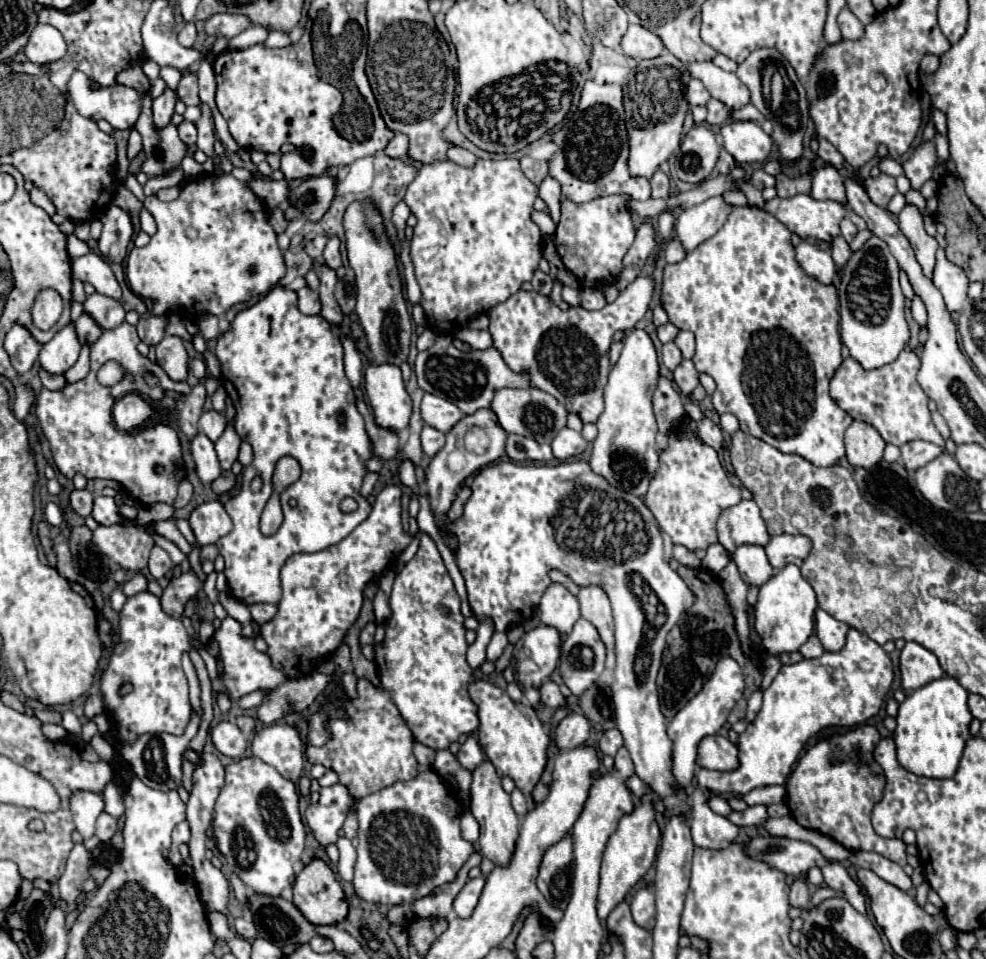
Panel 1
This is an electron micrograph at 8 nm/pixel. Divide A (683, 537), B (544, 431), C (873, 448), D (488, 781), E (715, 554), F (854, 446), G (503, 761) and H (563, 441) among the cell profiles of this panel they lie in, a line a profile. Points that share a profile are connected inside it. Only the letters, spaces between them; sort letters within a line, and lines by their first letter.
A
B
C F
D
E
G
H

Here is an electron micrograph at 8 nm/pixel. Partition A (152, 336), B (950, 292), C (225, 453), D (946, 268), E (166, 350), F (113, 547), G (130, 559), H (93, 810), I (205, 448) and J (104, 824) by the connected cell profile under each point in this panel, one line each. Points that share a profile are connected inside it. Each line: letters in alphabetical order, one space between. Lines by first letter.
A
B D
C
E
F G
H
I
J

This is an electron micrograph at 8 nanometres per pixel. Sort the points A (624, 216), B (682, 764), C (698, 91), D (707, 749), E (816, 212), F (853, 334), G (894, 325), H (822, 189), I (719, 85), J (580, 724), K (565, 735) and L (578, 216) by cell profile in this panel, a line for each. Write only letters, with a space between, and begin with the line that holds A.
A L
B
C
D
E
F G
H
I
J K

